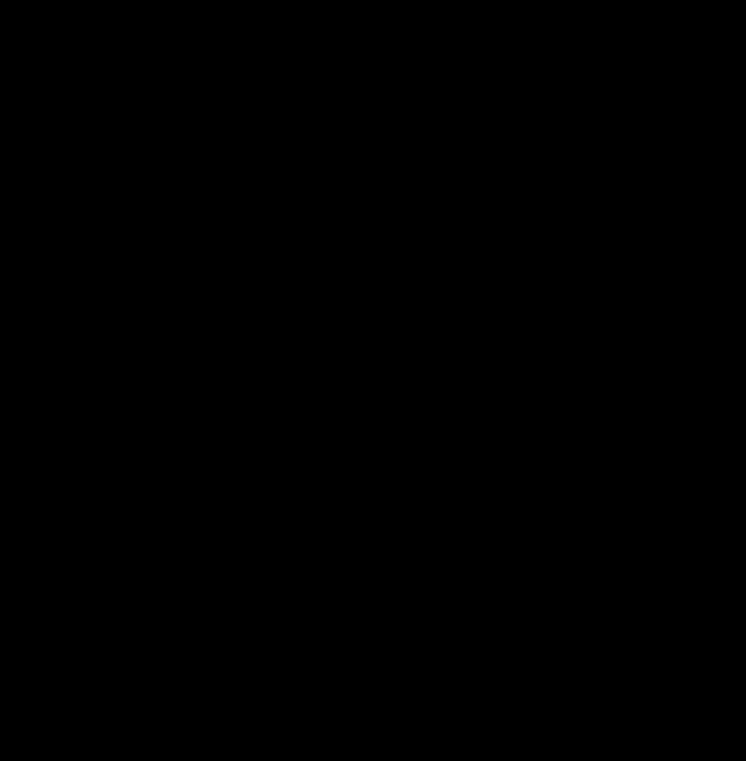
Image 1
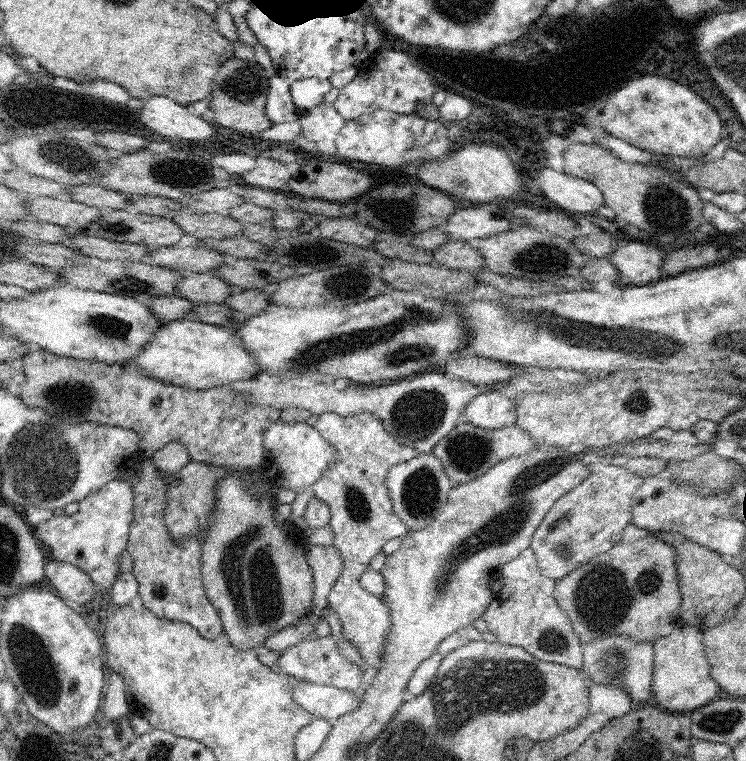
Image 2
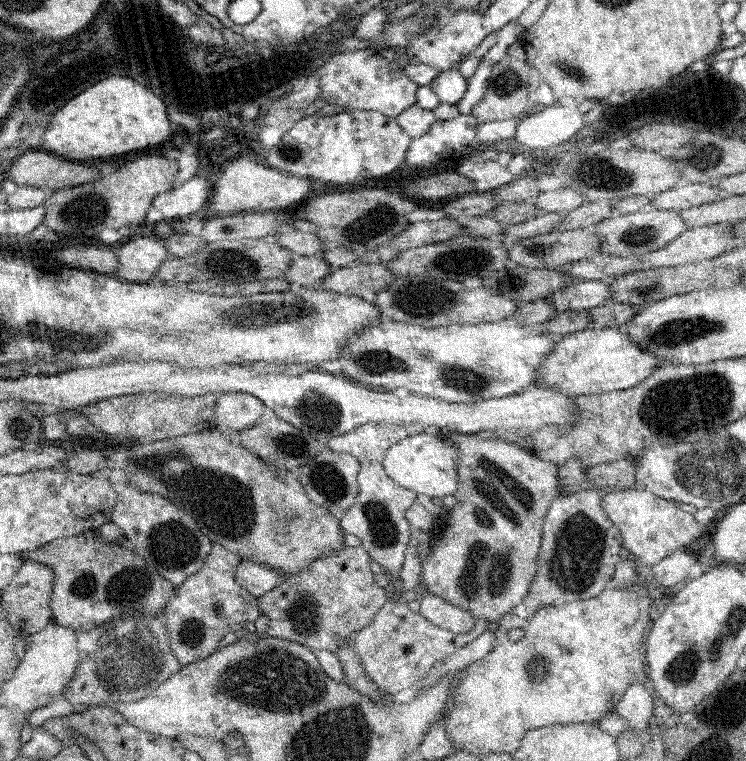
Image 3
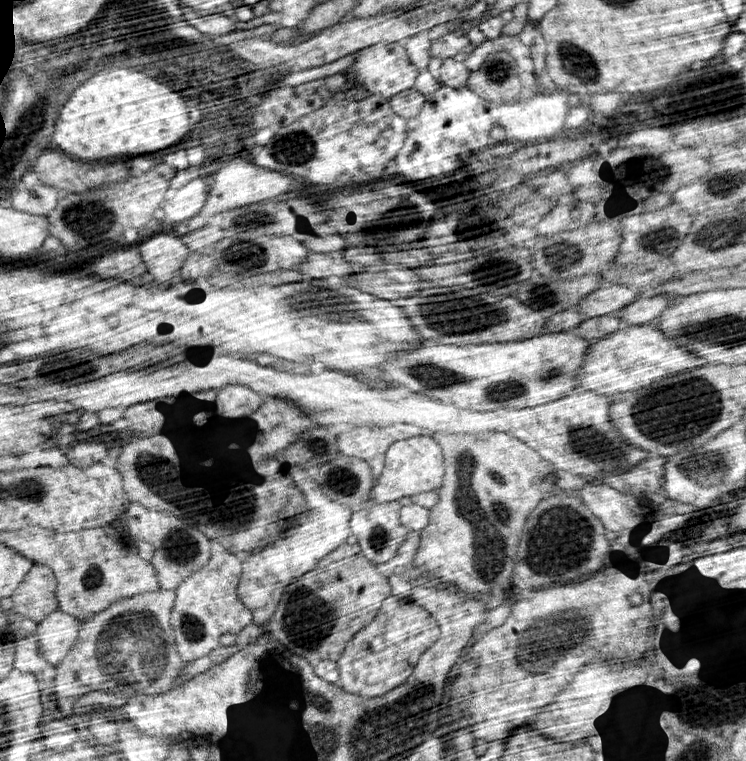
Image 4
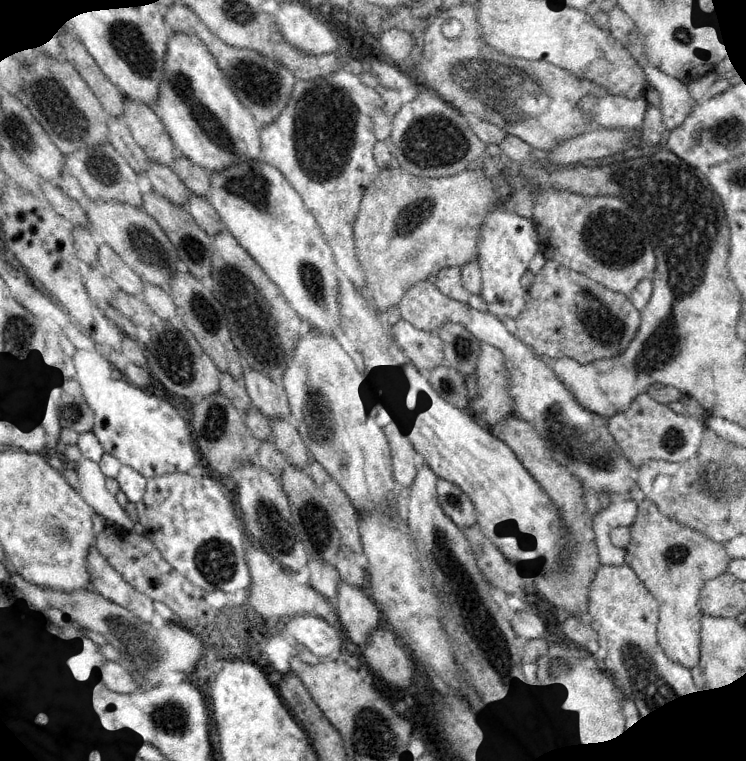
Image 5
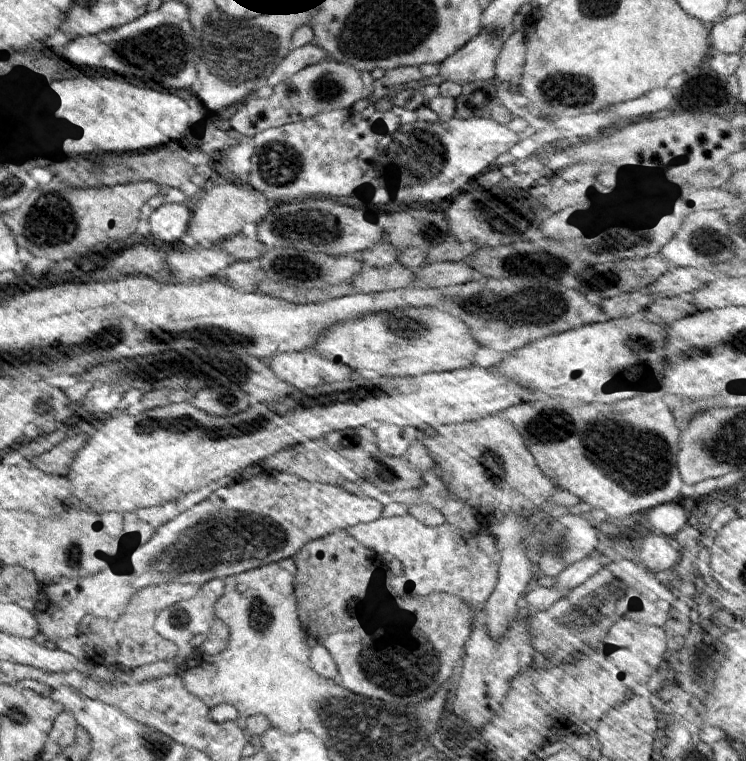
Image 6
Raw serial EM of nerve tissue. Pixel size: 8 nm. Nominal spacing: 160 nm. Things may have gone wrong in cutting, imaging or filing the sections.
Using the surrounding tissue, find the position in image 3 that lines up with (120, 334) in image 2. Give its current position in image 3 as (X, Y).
(636, 344)

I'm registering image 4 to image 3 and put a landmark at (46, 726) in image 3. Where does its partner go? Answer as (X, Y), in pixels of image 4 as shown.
(51, 721)

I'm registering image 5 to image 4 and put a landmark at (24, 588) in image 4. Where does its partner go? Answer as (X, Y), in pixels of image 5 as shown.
(726, 604)

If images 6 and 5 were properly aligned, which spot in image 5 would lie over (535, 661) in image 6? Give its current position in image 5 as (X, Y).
(548, 108)

